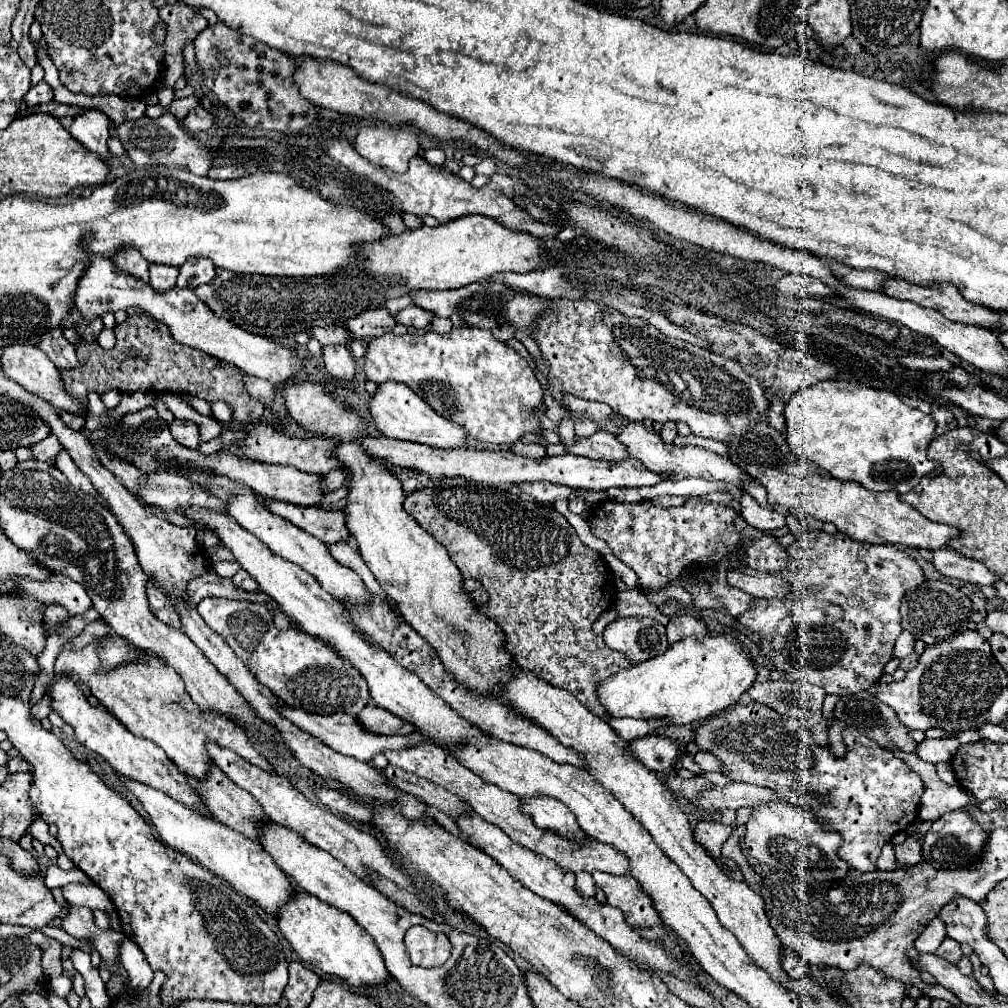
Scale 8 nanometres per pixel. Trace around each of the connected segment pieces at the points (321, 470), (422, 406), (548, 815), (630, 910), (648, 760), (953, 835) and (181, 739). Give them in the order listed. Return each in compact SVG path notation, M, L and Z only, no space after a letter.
M252 424L246 428L246 436L242 440L242 452L256 462L266 462L266 464L284 464L284 466L294 466L306 474L326 474L334 468L338 468L338 460L330 458L330 452L334 448L334 440L326 438L294 438L286 436L284 432L274 430L270 424Z
M398 382L380 384L378 392L370 402L370 414L378 430L388 438L420 442L434 448L452 448L452 450L468 448L466 430L462 430L462 426L450 422L448 418L434 414L434 410L430 410L430 406L422 398L418 398L418 394L414 394L414 390L410 390L406 384L398 384Z
M530 796L520 800L520 810L528 814L536 826L560 832L566 838L584 840L586 834L578 826L576 816L558 800L550 796Z
M594 872L592 876L596 884L604 890L606 902L614 908L620 908L626 914L626 922L630 922L636 928L662 926L662 918L658 916L652 898L640 890L634 878L612 876L606 872Z
M644 736L628 742L628 754L636 756L652 772L670 772L682 754L680 744L668 736Z
M966 810L946 812L942 818L932 822L930 830L926 832L922 844L922 856L936 870L956 870L958 866L974 864L980 858L986 846L986 836L988 832L978 822L974 822L974 816L966 814Z
M100 640L86 644L82 650L74 650L72 642L66 642L56 658L54 674L68 674L74 682L88 684L98 702L106 706L122 724L126 724L134 736L146 738L156 746L164 748L166 756L170 756L170 760L176 762L182 772L192 774L194 778L202 778L206 774L206 768L212 762L204 750L208 738L212 738L220 746L234 750L236 754L264 770L274 770L270 762L260 756L256 748L248 742L246 734L238 724L234 724L228 716L222 716L218 712L204 712L198 704L194 704L174 668L162 664L154 652L146 650L142 652L142 660L126 662L116 668L104 668L100 664L100 648Z

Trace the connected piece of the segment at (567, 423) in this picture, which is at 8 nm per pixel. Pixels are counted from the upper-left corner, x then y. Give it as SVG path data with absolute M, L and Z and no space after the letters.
M564 418L560 424L558 424L558 436L562 438L562 440L566 440L566 442L570 442L572 444L572 440L574 440L574 420L570 420L570 418Z

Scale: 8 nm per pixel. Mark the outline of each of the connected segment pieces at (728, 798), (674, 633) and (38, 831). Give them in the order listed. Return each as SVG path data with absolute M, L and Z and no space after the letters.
M728 784L724 788L714 786L712 790L706 790L702 794L700 806L702 808L712 808L712 810L724 810L724 808L732 808L738 810L742 806L758 806L758 804L766 804L766 802L782 802L778 798L778 794L774 794L770 788L758 788L754 784Z
M672 616L670 622L666 624L666 632L668 632L668 642L674 644L686 636L702 638L708 630L702 620L696 620L692 616Z
M36 814L34 822L32 822L32 826L30 826L30 832L32 832L32 836L34 836L36 840L40 840L42 844L50 844L50 846L54 846L58 852L62 850L60 842L58 842L54 836L50 836L50 832L48 832L48 824L46 824L38 814Z

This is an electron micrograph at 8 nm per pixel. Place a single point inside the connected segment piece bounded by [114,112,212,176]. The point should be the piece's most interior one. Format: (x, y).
(161, 141)

